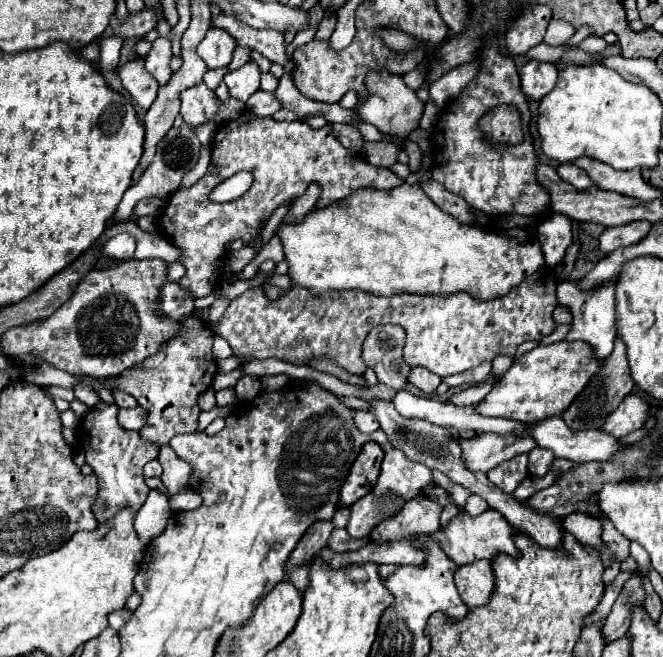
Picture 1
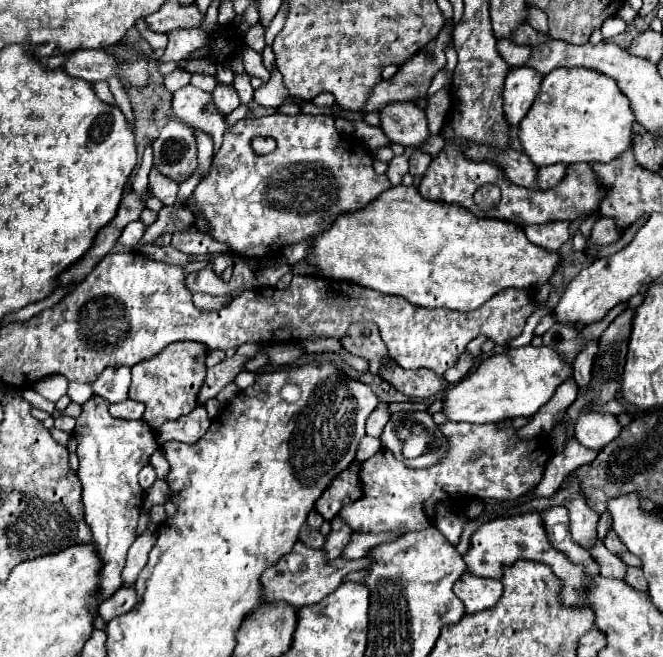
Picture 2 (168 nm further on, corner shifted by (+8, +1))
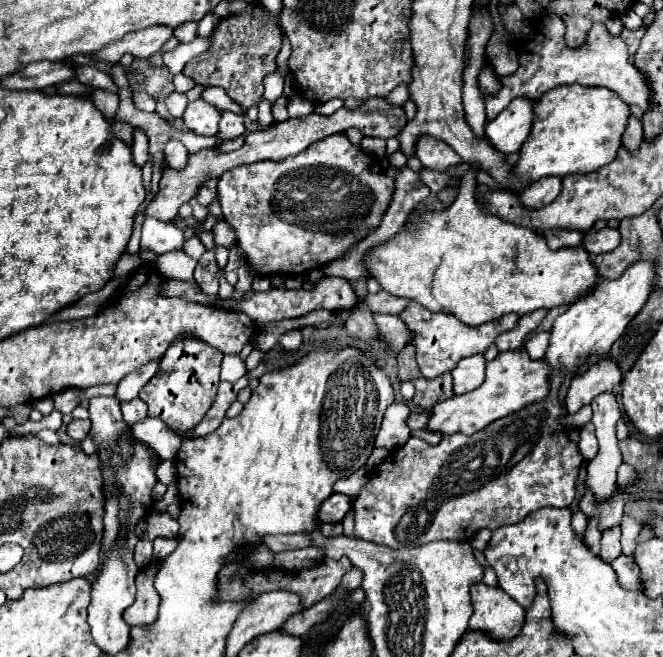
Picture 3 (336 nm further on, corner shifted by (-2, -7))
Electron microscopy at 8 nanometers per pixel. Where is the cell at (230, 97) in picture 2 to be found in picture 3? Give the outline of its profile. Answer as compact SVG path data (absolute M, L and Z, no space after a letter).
M222 111L220 131L218 131L218 137L220 137L222 141L236 139L236 137L238 137L238 135L242 135L244 131L246 131L246 125L244 125L244 115L242 115L242 113Z

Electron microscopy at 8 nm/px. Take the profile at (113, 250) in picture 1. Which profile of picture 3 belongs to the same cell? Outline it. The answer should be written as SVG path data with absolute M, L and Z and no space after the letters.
M144 219L140 247L150 249L156 255L182 249L184 245L184 231L174 227L172 223L164 223L158 219Z

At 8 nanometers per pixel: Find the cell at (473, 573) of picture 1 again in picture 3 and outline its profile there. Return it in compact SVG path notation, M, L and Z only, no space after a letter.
M474 583L470 587L474 613L470 629L488 631L494 639L508 639L520 631L524 623L524 607L518 605L504 589Z

